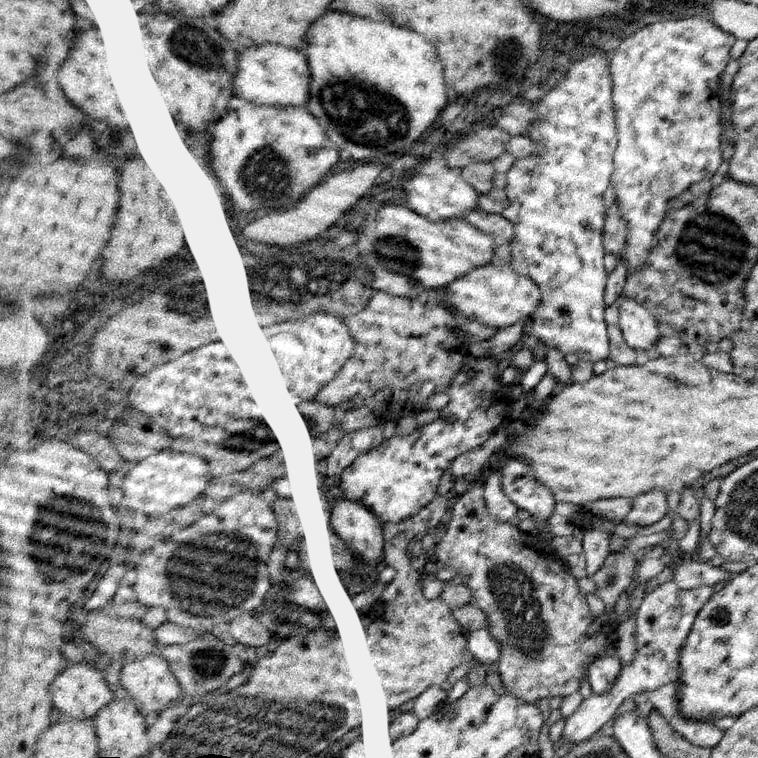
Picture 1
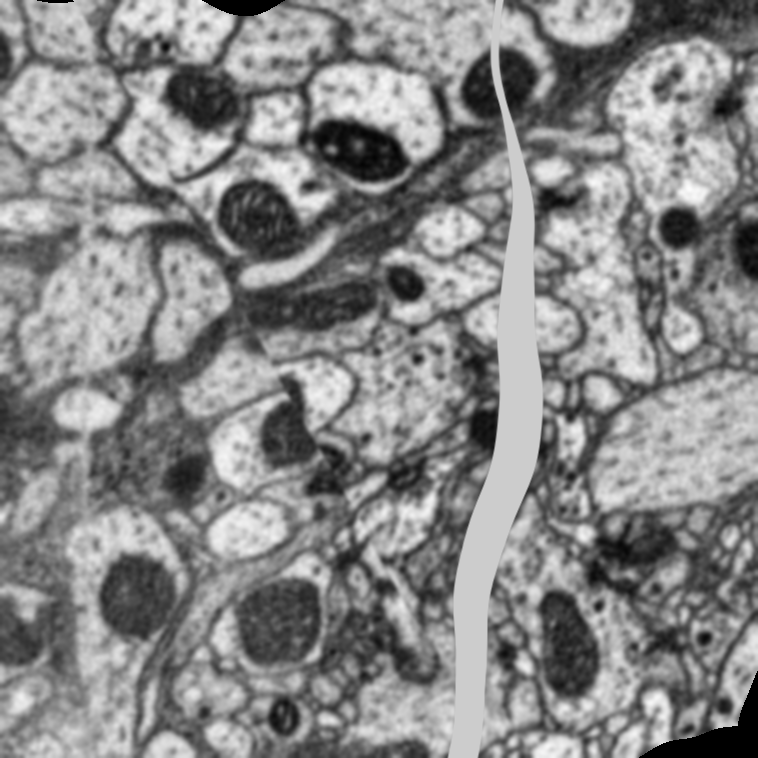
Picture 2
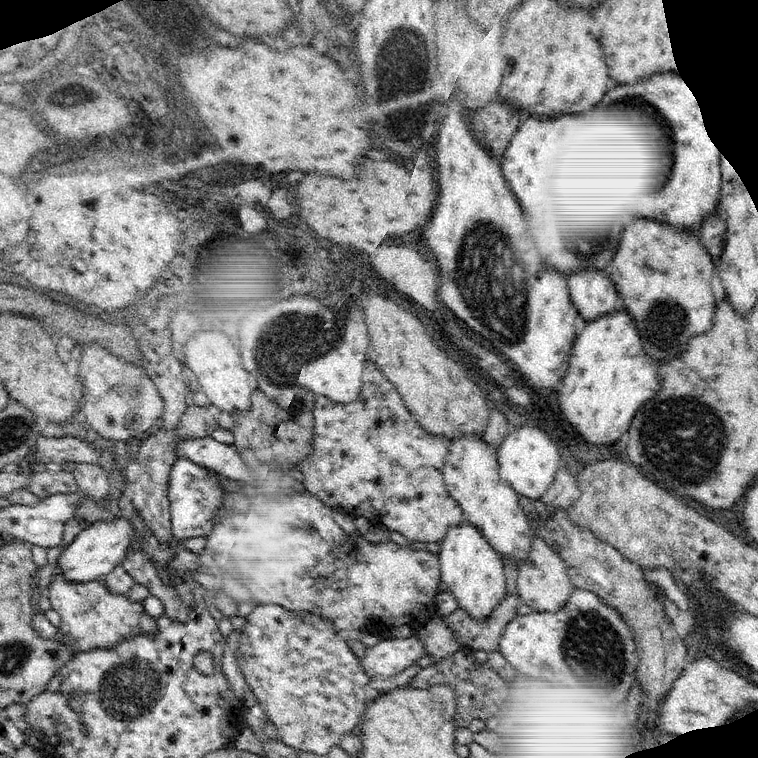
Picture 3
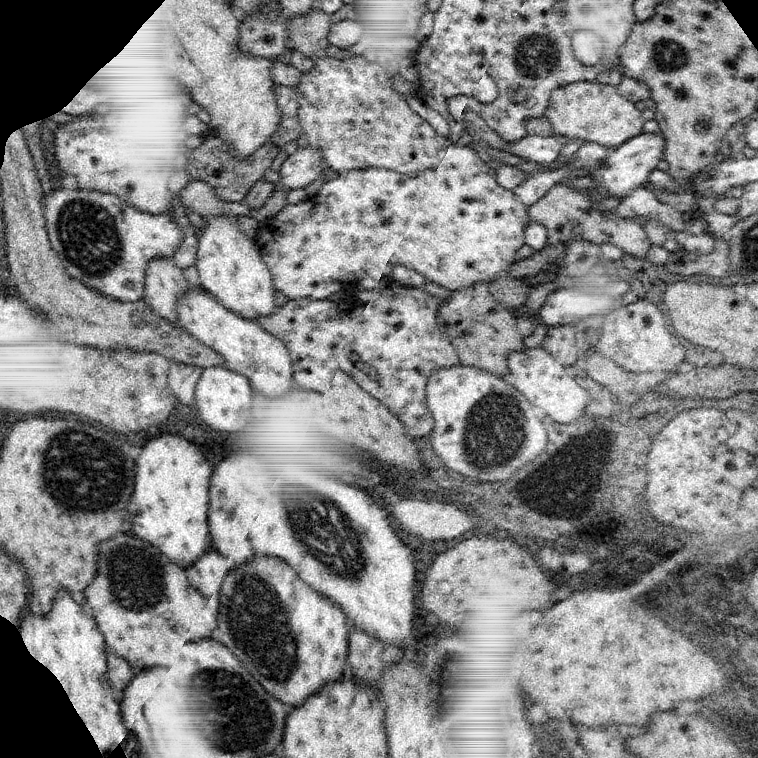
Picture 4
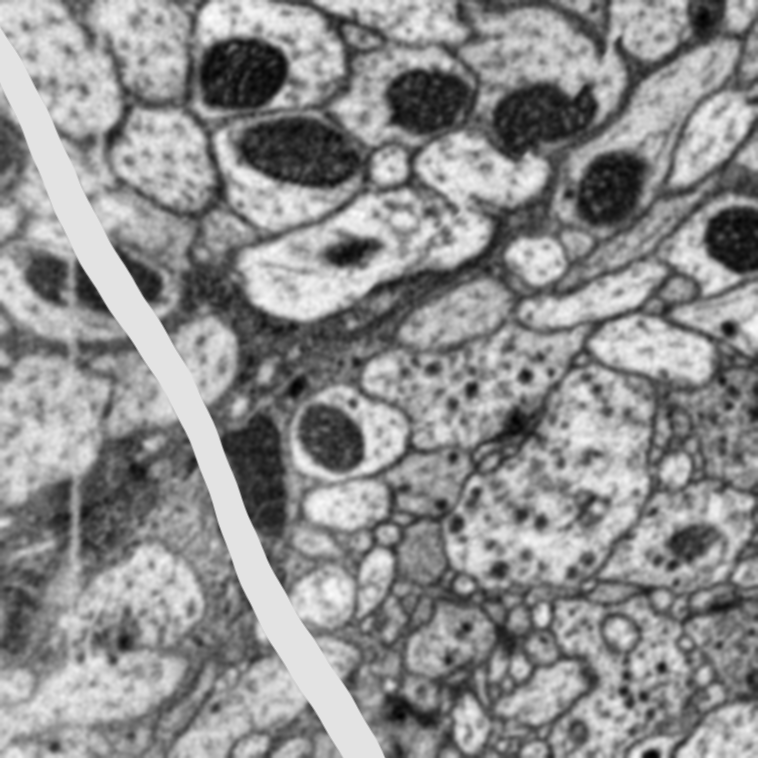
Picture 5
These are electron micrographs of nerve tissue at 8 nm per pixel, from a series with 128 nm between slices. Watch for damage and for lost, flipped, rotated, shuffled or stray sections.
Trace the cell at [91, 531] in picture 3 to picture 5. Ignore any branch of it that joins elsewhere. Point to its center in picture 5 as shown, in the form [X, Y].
[470, 733]

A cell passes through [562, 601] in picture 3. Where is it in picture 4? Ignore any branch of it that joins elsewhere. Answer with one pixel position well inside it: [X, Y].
[164, 282]

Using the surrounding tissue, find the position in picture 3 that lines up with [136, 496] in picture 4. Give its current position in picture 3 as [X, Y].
[636, 408]

